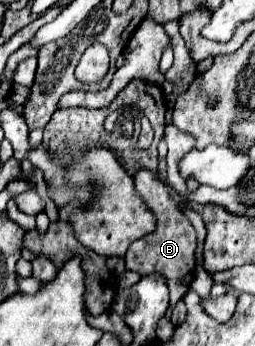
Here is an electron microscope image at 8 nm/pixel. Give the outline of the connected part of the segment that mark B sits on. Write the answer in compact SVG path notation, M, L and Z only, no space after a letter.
M140 168L134 176L136 192L142 194L146 204L150 204L150 210L158 218L158 228L150 236L144 236L142 240L136 240L130 244L126 252L126 268L134 270L142 276L162 272L168 278L168 288L170 288L170 306L174 308L176 302L188 292L190 282L194 278L194 252L196 252L196 230L192 228L190 220L182 214L178 202L166 192L162 182L154 178L150 170Z

